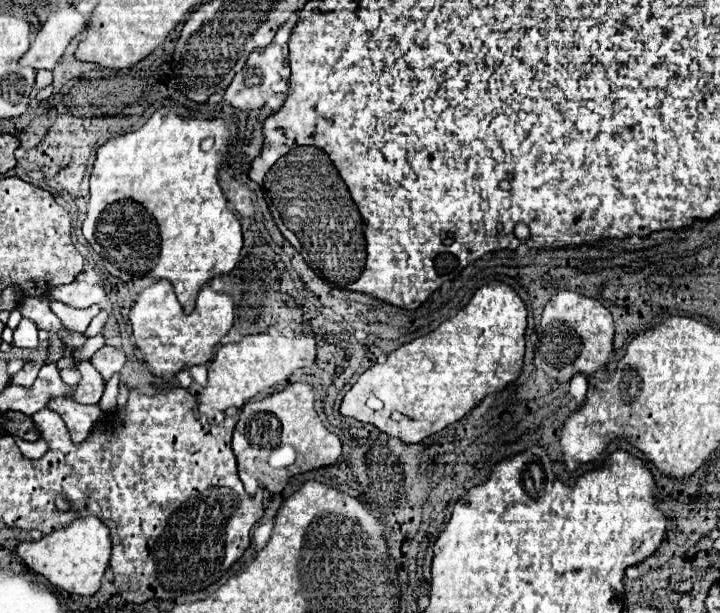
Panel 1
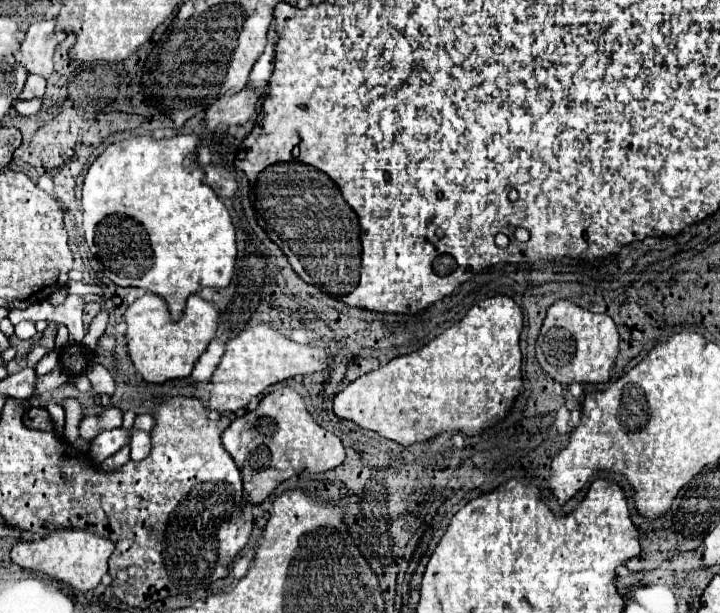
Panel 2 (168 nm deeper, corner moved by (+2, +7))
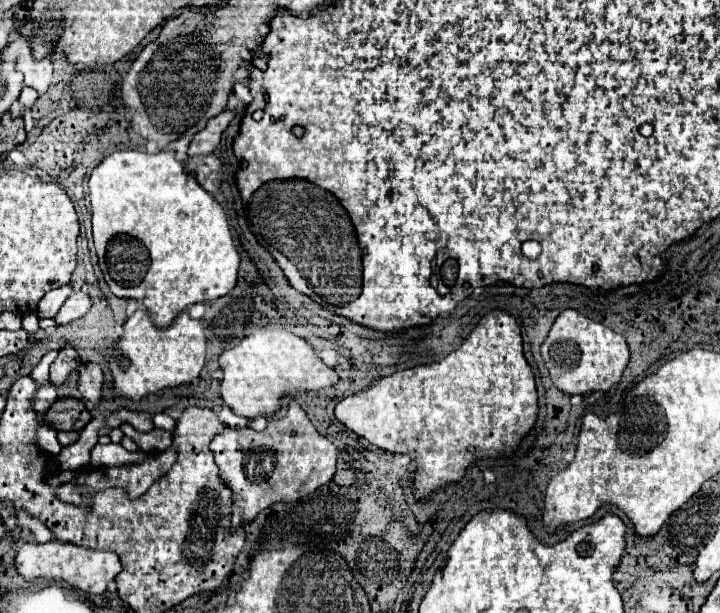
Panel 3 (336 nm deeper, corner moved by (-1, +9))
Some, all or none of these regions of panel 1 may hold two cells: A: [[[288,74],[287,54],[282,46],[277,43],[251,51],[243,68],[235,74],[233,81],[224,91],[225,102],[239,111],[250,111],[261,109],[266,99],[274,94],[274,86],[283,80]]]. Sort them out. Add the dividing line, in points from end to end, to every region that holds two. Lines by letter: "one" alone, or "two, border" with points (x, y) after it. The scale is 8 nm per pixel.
A: one

